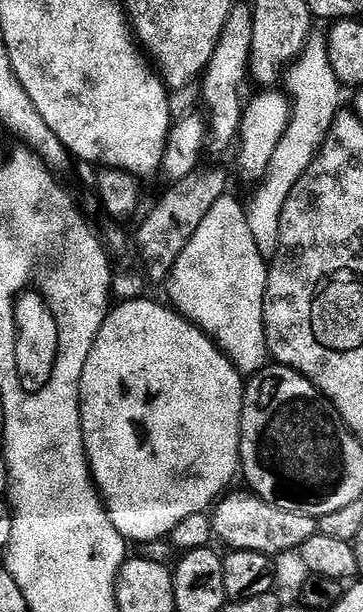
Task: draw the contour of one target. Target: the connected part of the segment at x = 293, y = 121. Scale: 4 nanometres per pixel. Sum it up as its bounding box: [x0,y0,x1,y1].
[245,27,341,262]

